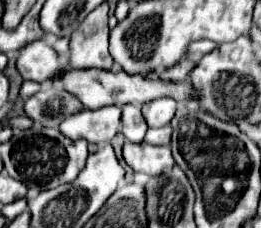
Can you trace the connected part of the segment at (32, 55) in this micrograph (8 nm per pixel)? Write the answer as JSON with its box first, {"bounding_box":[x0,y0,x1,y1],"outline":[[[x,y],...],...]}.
{"bounding_box":[17,38,63,82],"outline":[[[41,38],[31,42],[29,46],[23,46],[17,56],[17,70],[23,76],[23,80],[35,80],[45,82],[59,74],[63,66],[57,60],[55,50]]]}

